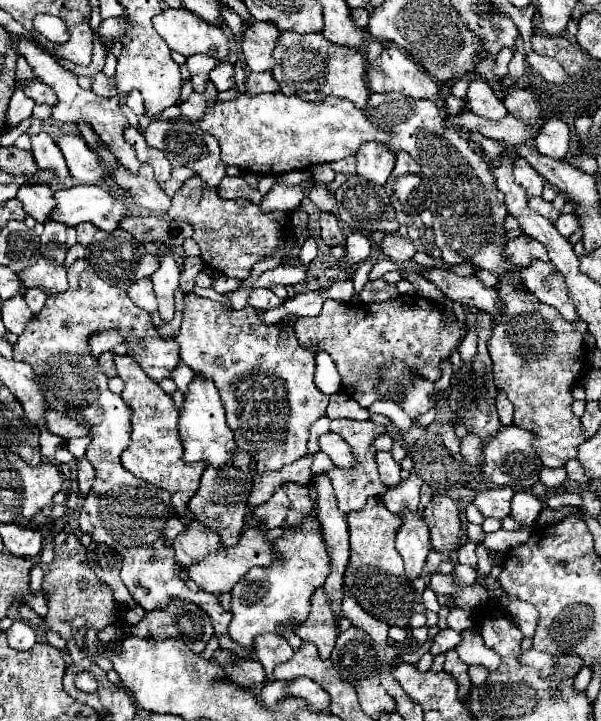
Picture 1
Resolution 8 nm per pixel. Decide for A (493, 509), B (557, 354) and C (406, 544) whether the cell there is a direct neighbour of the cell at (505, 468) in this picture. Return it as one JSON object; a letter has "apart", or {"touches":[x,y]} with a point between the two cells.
{"A":{"touches":[506,485]},"B":{"touches":[533,441]},"C":"apart"}

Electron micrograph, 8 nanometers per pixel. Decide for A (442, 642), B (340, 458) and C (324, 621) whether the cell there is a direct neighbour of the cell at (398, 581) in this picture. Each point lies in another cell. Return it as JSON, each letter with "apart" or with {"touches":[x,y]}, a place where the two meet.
{"A":"apart","B":"apart","C":"apart"}

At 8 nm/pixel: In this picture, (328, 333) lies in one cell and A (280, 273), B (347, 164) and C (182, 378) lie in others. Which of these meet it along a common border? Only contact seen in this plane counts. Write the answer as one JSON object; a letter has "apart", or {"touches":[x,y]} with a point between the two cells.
{"A":"apart","B":"apart","C":"apart"}

